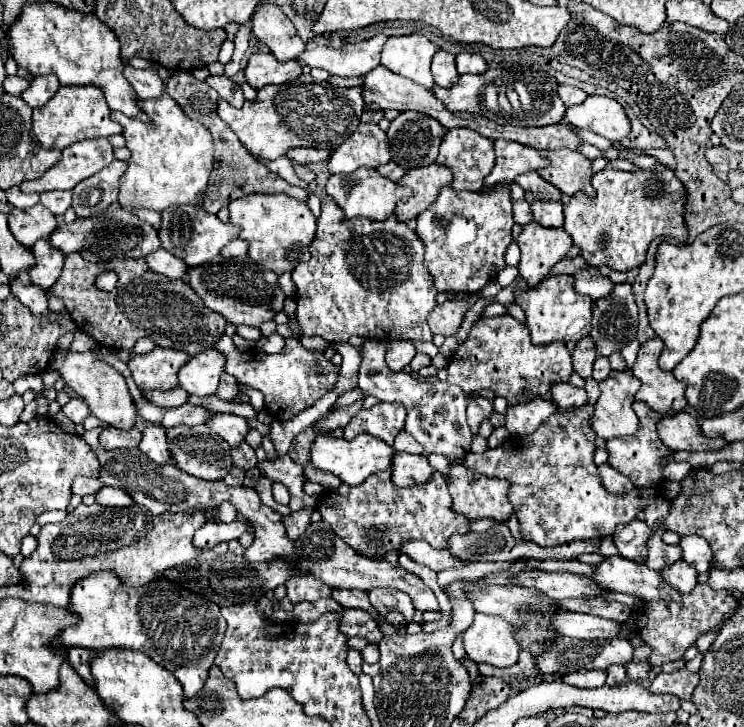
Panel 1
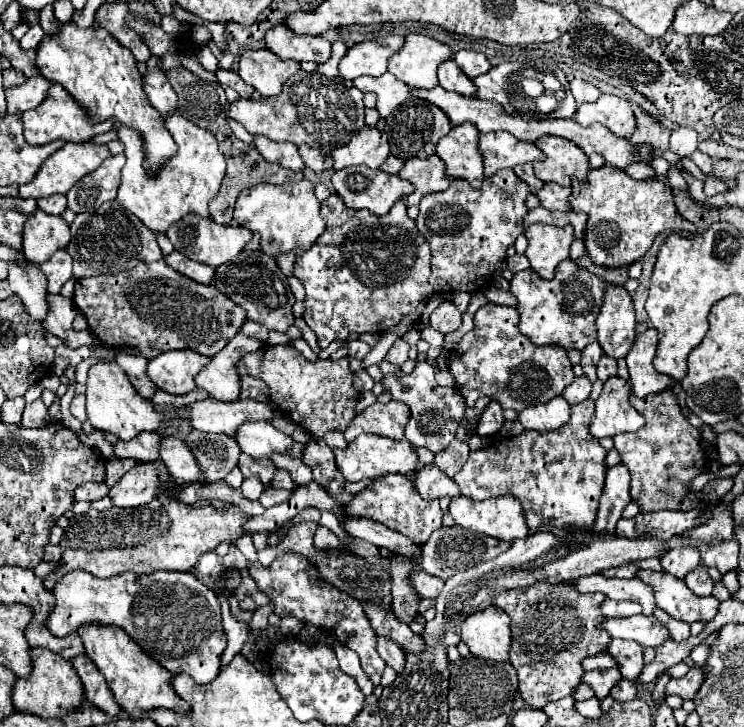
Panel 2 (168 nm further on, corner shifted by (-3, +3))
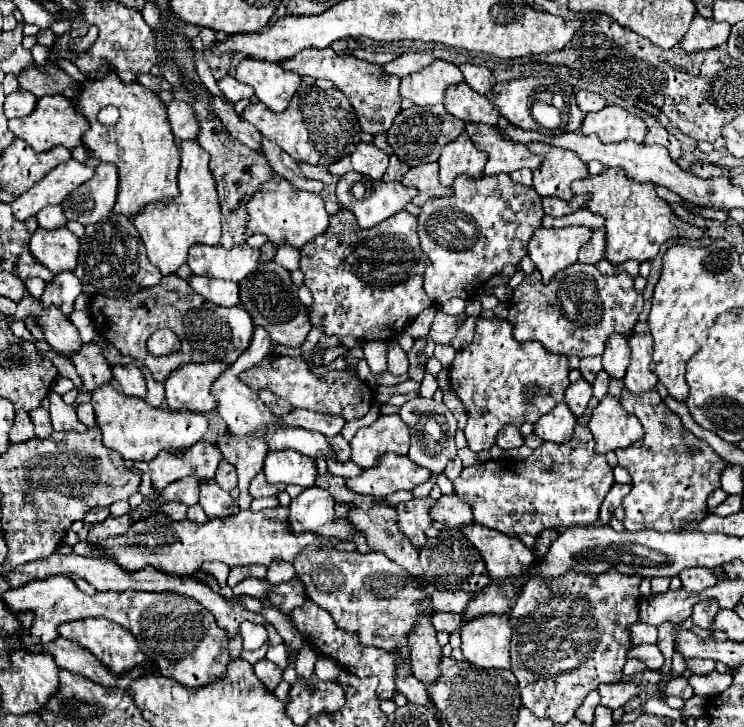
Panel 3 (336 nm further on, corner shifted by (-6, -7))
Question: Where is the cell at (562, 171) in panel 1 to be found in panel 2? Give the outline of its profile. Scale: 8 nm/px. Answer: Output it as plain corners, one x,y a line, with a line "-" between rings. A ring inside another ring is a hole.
542,136
536,140
536,146
546,154
546,160
534,162
534,172
540,180
560,186
570,186
572,178
586,180
590,172
588,156
574,142
558,136

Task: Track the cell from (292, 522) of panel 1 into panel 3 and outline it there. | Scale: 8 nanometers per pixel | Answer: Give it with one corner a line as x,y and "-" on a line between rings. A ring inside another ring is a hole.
307,548
293,562
297,576
305,584
307,598
325,608
335,624
359,636
359,644
383,648
395,656
399,676
413,676
409,656
409,634
413,632
419,616
433,616
429,604
429,590
399,564
393,564
381,552
339,552
339,550
313,550

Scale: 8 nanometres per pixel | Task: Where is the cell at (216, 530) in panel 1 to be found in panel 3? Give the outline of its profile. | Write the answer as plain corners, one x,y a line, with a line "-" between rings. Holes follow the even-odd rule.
307,488
291,500
289,524
295,532
315,532
321,536
353,536
355,528
347,520
335,520
335,500
323,488

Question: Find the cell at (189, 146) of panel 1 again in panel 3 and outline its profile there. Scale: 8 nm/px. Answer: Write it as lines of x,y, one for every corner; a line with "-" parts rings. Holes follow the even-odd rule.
181,142
181,168
179,168
179,196
169,202
153,202
133,218
135,228
145,244
147,258
161,270
163,276
187,262
187,252
195,244
217,246
221,238
221,208
217,200
215,180
209,170
209,154
197,142

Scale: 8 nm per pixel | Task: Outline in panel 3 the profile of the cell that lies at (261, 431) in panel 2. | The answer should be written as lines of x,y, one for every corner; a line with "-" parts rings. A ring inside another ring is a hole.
293,450
269,452
263,472
269,484
297,484
311,488
317,480
317,462

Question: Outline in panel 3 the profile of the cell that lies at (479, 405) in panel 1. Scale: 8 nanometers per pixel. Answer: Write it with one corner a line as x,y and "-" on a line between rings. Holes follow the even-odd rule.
505,426
505,428
501,428
501,432
497,436
497,446
503,450
519,448
519,446
523,446
523,442
525,442
525,438
521,436
517,426

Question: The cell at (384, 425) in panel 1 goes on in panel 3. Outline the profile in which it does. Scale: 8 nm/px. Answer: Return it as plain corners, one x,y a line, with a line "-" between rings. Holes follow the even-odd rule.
399,414
379,416
371,426
359,428
351,440
351,460
361,468
373,468
377,460
387,454
407,456
409,452
409,426
403,424

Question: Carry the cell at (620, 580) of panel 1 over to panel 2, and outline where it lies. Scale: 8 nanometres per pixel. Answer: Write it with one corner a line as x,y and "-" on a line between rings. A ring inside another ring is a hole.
638,570
636,578
652,586
656,606
666,610
676,620
692,624
696,620
712,620
718,612
720,602
714,596
698,598
694,592
688,590
684,580
674,578
672,574

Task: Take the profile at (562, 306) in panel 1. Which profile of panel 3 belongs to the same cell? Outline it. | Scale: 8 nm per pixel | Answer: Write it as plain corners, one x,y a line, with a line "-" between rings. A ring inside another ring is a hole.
575,262
573,266
557,272
557,276
553,276
549,284
543,284
539,272
533,270
531,274
525,276
525,280
517,288
513,288
513,294
507,304
509,304
507,320
513,324
513,336
517,342
537,340
549,352
585,358
585,356
601,356
605,348
605,340
609,340
613,332
627,332
627,334
633,332
639,320
639,312
643,308
643,298
633,288
633,278
627,272
603,276
595,266

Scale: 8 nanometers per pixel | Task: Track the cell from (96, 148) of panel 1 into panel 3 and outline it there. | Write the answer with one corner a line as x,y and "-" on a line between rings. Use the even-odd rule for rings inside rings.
69,160
53,168
43,180
39,180
33,188
29,188
29,192
21,194
11,202
13,216
17,220
27,220
45,206
61,204
61,200
69,192
73,192
79,184
87,182
91,176
93,176
93,168
77,160

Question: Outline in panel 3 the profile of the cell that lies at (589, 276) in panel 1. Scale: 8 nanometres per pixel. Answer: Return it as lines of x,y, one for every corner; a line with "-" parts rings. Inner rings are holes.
613,334
607,340
605,352
603,352
603,370
609,372
611,378
623,378
625,370
629,366
629,356
631,348
627,344
627,336
623,334

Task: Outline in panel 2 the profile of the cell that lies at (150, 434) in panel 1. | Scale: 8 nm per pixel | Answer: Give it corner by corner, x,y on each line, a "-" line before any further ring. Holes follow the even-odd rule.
164,436
162,438
162,450
160,460
168,468
174,480
178,482
204,482
196,458
188,450
188,446
176,438
176,436

